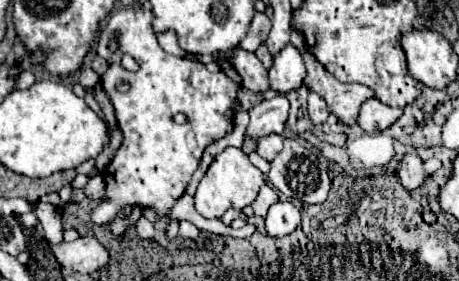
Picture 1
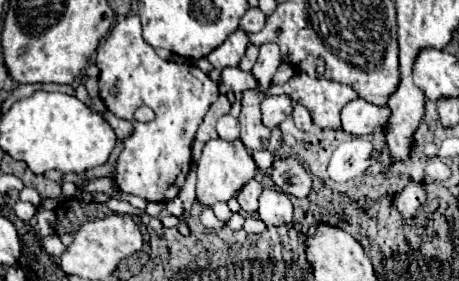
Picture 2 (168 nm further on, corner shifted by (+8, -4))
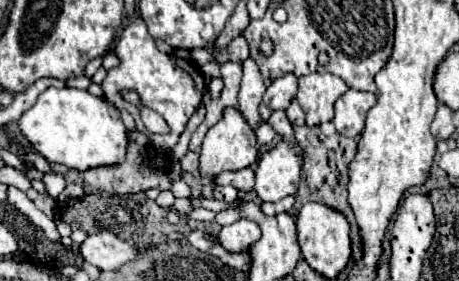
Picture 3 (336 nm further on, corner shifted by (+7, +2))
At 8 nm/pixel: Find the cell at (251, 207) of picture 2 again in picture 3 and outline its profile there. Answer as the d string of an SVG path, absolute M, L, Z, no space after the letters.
M243 168L243 170L235 170L235 172L221 172L215 176L213 182L215 184L231 184L237 190L249 192L249 190L253 190L253 168Z

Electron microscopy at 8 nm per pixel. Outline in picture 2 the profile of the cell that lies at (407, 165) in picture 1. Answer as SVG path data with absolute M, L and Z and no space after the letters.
M410 180L410 182L404 186L404 190L394 196L394 204L396 204L396 208L402 212L404 218L414 218L416 210L424 204L424 200L426 200L424 188L422 188L422 184L418 184L418 182L414 182L414 180Z

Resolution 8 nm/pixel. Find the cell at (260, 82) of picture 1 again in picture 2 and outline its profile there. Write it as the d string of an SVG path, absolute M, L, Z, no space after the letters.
M234 32L232 36L228 36L228 40L224 44L220 44L216 50L212 50L208 54L208 60L214 68L226 68L226 66L238 66L246 48L248 48L248 36L244 36L244 32Z

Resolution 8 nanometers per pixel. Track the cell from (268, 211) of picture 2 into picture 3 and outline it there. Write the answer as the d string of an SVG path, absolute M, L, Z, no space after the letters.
M281 140L275 148L261 154L255 170L255 192L263 202L277 202L289 194L295 194L301 182L301 168L305 160L305 150L295 140Z

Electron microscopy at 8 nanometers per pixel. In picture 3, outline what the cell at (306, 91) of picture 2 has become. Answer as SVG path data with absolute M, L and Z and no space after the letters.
M329 72L301 76L295 100L305 112L307 126L319 126L333 120L333 104L341 94L347 92L347 88L349 86L341 78Z

